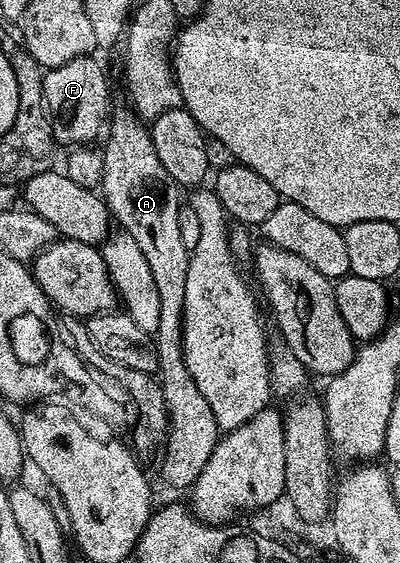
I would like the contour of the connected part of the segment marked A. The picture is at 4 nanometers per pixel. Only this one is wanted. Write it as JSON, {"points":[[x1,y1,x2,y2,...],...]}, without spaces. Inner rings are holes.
{"points":[[114,108,107,125,109,142,103,145,105,162,99,189,105,198,105,206,116,224,118,221,121,224,118,226,128,233,131,239,135,239,135,243,139,243,139,251,143,251,143,259,147,259,147,265,151,267,151,275,155,278,155,288,159,291,159,327,151,335,151,345,153,341,154,347,157,348,155,373,161,383,169,416,169,432,166,433,163,442,165,458,161,461,161,477,167,484,174,485,177,489,188,490,199,479,203,467,207,467,207,459,211,459,219,440,219,430,211,406,207,404,207,399,203,399,199,387,195,387,195,379,191,379,191,371,187,371,183,351,183,294,187,288,187,267,191,252,183,243,181,234,183,193,173,182,171,175,167,175,163,163,159,163,159,155,155,155,155,143,149,134,150,126,146,122,144,125,137,118,140,116,132,108,124,108]]}

